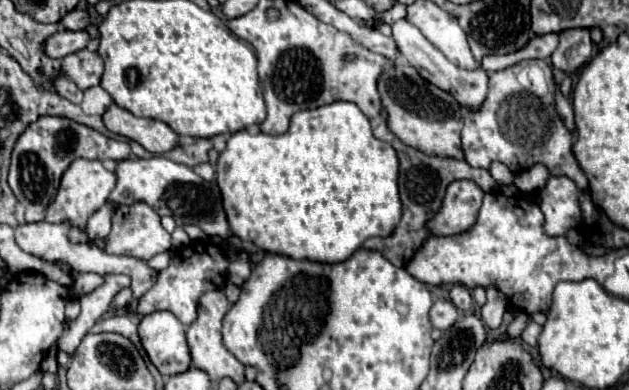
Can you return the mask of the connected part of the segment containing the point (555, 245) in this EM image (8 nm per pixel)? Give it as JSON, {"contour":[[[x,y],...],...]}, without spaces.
{"contour":[[[487,192],[483,198],[483,206],[479,210],[475,226],[457,236],[431,236],[425,240],[425,244],[415,252],[411,262],[405,266],[407,272],[425,282],[425,284],[463,284],[469,288],[475,286],[493,286],[499,288],[511,306],[521,308],[525,314],[533,312],[547,312],[547,306],[551,304],[551,294],[557,282],[581,282],[587,278],[597,278],[597,264],[599,260],[593,256],[587,256],[577,246],[569,244],[565,236],[549,238],[543,234],[543,212],[535,202],[525,200],[509,200],[503,194]]]}

